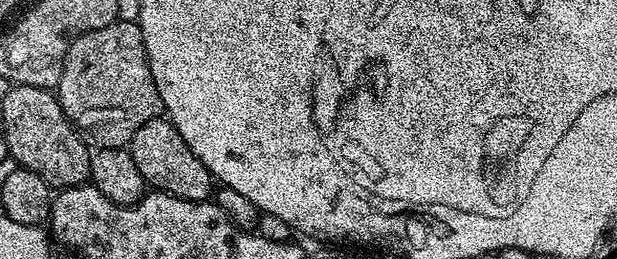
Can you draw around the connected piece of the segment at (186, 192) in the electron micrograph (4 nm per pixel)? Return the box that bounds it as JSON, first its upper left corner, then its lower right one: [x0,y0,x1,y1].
[127,118,214,201]

